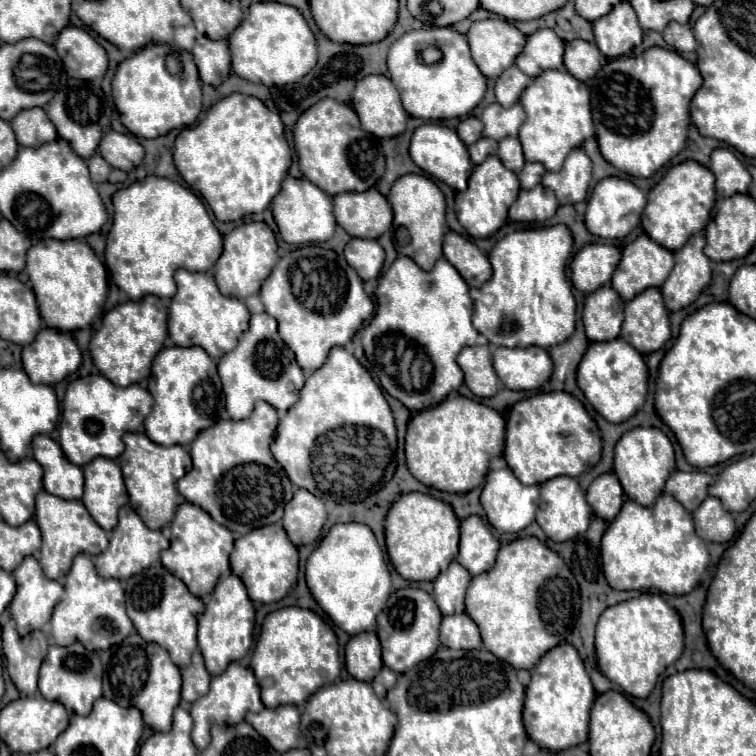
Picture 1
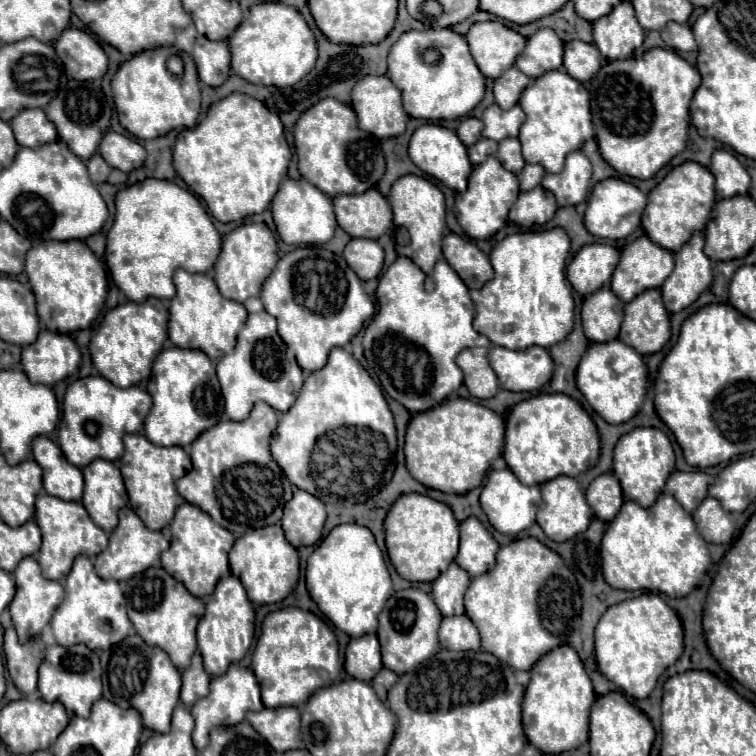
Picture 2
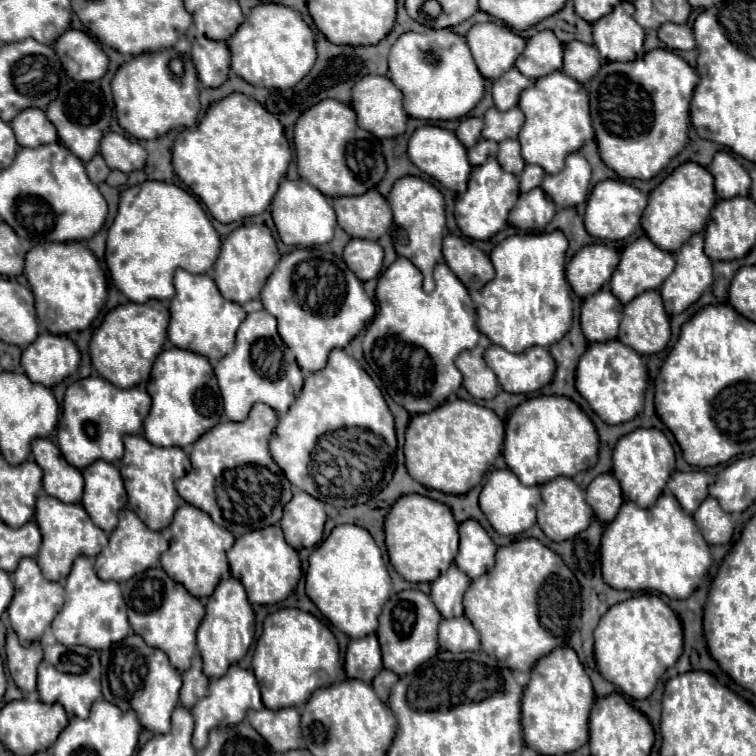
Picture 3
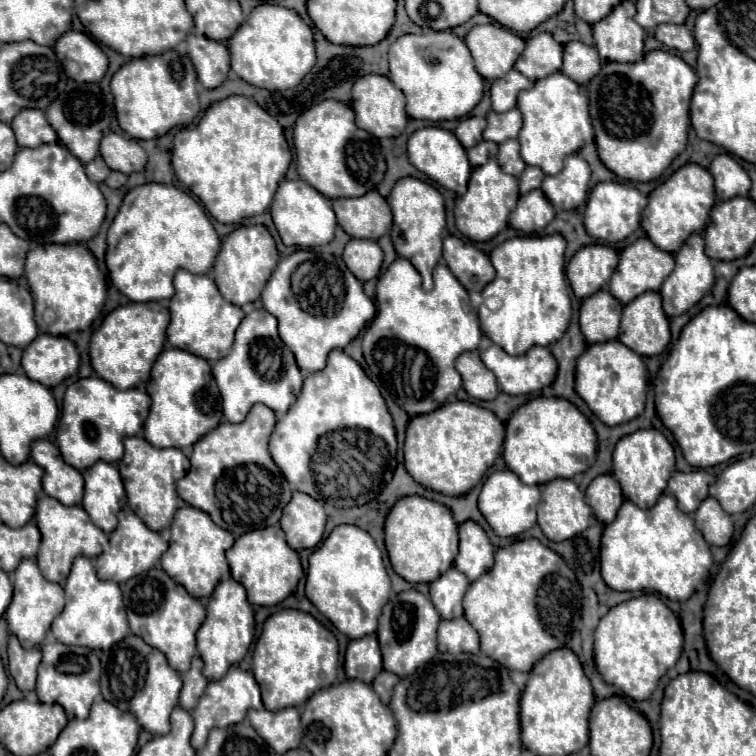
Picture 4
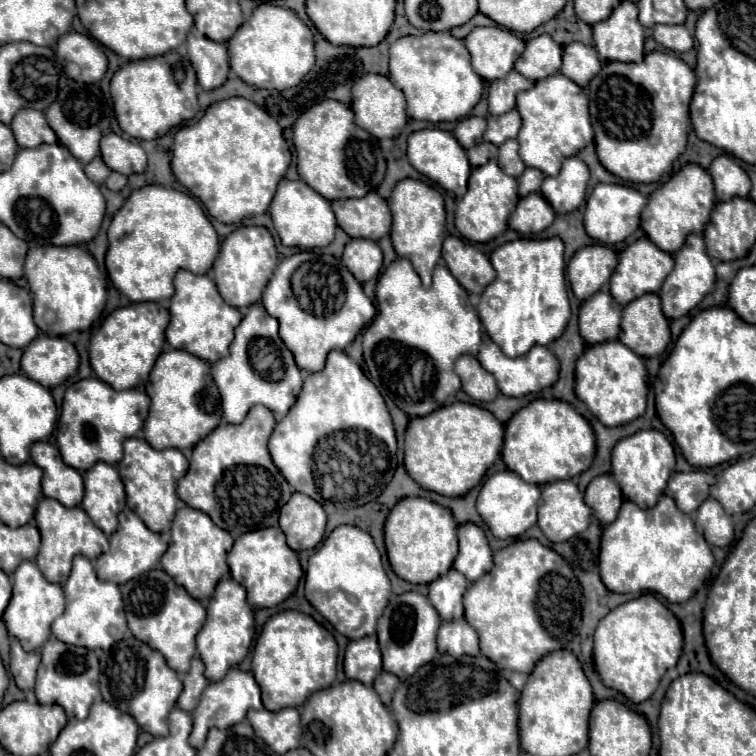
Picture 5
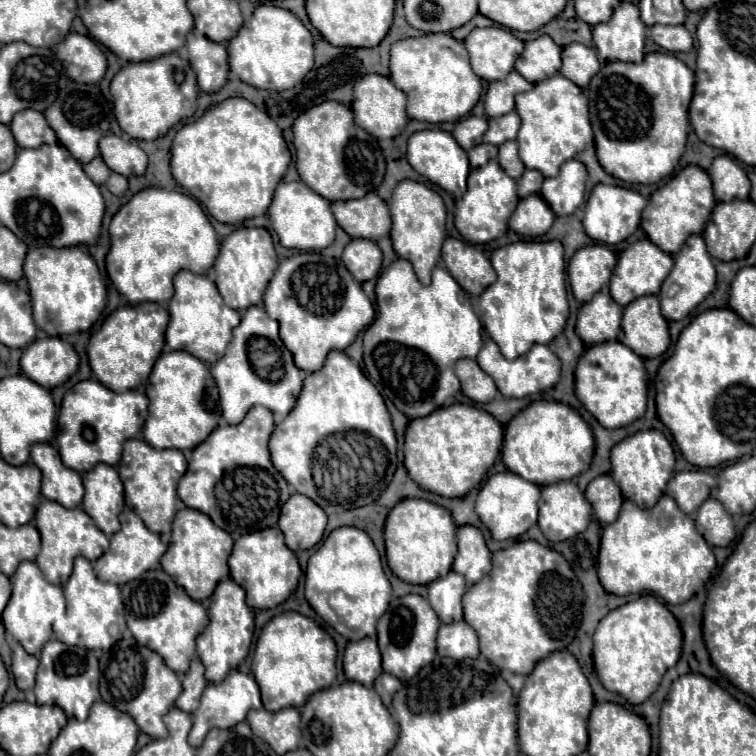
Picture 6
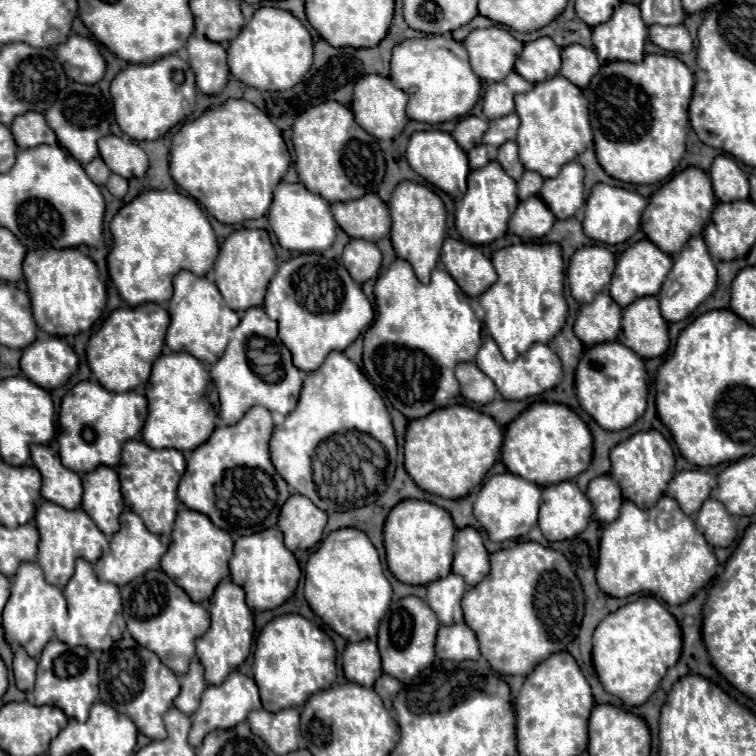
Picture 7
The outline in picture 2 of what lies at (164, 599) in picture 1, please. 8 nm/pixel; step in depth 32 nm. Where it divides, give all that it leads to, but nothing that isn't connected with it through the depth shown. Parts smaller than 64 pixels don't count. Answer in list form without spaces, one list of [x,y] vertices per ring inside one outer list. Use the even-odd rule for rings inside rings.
[[[152,566],[142,574],[132,576],[124,582],[124,596],[128,606],[128,616],[134,630],[144,638],[146,644],[156,644],[164,648],[176,668],[184,670],[196,650],[196,626],[198,618],[204,614],[204,604],[200,598],[192,596],[182,582],[172,578],[162,566]]]

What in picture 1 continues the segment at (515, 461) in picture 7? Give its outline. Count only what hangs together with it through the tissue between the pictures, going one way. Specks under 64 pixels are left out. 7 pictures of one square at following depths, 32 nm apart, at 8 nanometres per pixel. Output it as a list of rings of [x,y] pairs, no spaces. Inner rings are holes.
[[[540,392],[512,406],[506,422],[504,458],[512,468],[512,472],[516,472],[516,478],[522,484],[542,484],[544,480],[550,480],[556,476],[578,478],[586,468],[596,466],[600,462],[600,456],[602,456],[600,430],[592,420],[592,416],[586,412],[584,404],[576,396],[568,392]]]

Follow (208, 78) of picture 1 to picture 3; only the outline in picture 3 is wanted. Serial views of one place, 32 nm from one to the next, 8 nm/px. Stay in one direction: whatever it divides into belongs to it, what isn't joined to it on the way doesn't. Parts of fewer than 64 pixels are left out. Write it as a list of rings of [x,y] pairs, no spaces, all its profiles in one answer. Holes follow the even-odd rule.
[[[196,36],[190,54],[204,86],[216,88],[224,84],[230,72],[230,50],[226,42],[214,42],[206,36]]]

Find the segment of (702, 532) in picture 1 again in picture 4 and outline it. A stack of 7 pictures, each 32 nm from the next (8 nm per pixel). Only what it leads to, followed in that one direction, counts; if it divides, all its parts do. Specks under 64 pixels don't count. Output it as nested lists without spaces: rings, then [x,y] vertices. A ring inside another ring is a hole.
[[[706,498],[694,512],[696,528],[700,528],[704,540],[712,546],[726,546],[732,540],[734,526],[730,514],[726,514],[716,498]]]

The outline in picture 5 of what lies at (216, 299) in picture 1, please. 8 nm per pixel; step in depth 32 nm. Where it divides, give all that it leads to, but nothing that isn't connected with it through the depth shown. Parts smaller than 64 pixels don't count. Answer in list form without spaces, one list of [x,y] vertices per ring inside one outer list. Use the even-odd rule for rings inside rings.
[[[178,270],[174,276],[176,294],[170,300],[170,324],[166,340],[172,348],[180,348],[214,364],[228,354],[234,340],[234,330],[242,320],[242,312],[226,304],[210,276],[198,276],[188,270]]]

